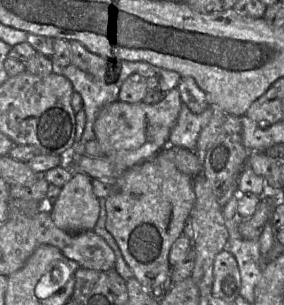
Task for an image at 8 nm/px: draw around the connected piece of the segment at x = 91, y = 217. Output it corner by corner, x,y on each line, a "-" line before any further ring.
74,173
51,206
54,224
66,232
93,231
99,217
99,201
92,190
91,178

